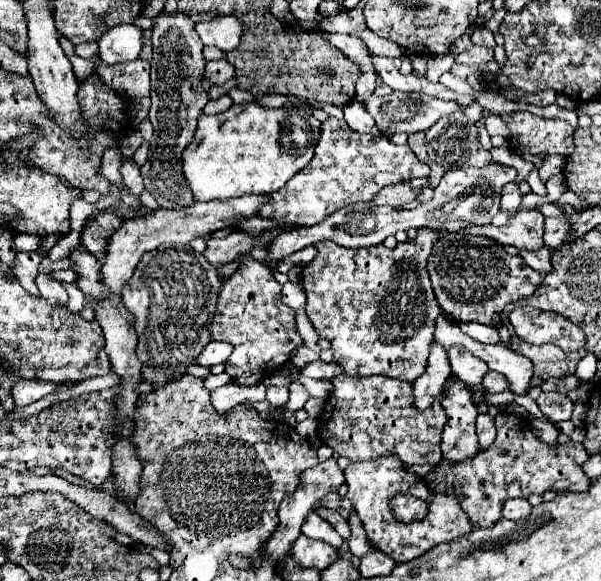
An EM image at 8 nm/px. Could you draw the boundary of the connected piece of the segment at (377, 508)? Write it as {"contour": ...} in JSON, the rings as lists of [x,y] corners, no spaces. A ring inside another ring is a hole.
{"contour":[[[385,456],[385,458],[375,458],[369,462],[349,464],[345,468],[345,480],[349,486],[347,498],[355,506],[355,512],[359,514],[371,544],[375,548],[379,548],[381,552],[385,552],[387,556],[391,556],[397,564],[411,562],[411,560],[423,556],[433,546],[457,540],[457,538],[461,538],[473,530],[469,518],[465,518],[465,512],[461,510],[461,506],[457,506],[455,498],[431,496],[427,486],[425,486],[425,480],[407,472],[399,458]],[[411,492],[417,498],[429,498],[431,500],[429,502],[429,514],[423,520],[415,520],[409,524],[397,522],[393,508],[391,508],[391,500],[397,494],[411,494]]]}

